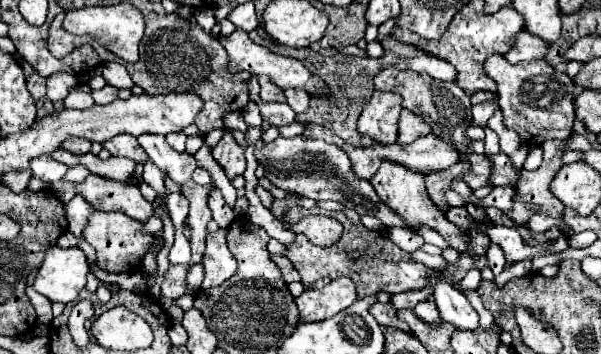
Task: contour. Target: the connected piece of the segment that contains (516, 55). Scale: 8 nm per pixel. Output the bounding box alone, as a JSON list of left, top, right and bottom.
[504,32,548,64]

